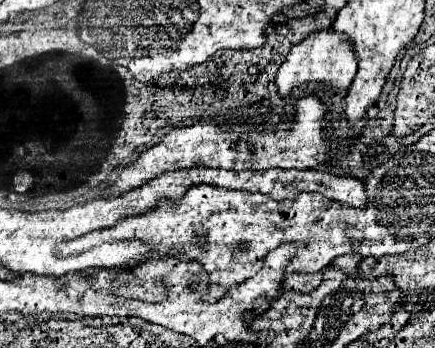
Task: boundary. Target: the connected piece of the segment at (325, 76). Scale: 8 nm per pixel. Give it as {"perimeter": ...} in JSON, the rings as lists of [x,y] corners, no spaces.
{"perimeter":[[[329,29],[311,33],[299,45],[293,45],[287,59],[279,67],[275,85],[281,97],[287,97],[295,87],[301,87],[303,83],[327,83],[339,91],[347,91],[355,73],[357,73],[357,55],[351,49],[351,41]]]}

